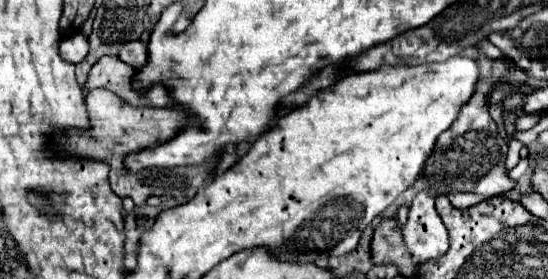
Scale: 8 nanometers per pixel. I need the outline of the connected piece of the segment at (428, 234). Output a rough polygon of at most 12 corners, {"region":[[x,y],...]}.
{"region":[[430,190],[416,194],[402,232],[414,262],[442,256],[448,234]]}

